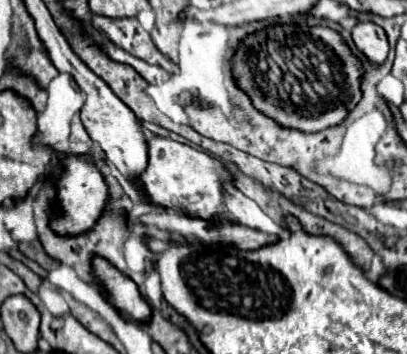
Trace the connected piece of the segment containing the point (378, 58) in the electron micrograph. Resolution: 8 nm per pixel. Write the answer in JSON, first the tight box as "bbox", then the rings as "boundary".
{"bbox":[352,21,390,63],"boundary":[[[372,21],[356,23],[356,27],[352,29],[352,37],[354,37],[356,47],[362,49],[362,53],[372,63],[384,63],[390,47],[388,47],[388,37],[380,25]]]}

